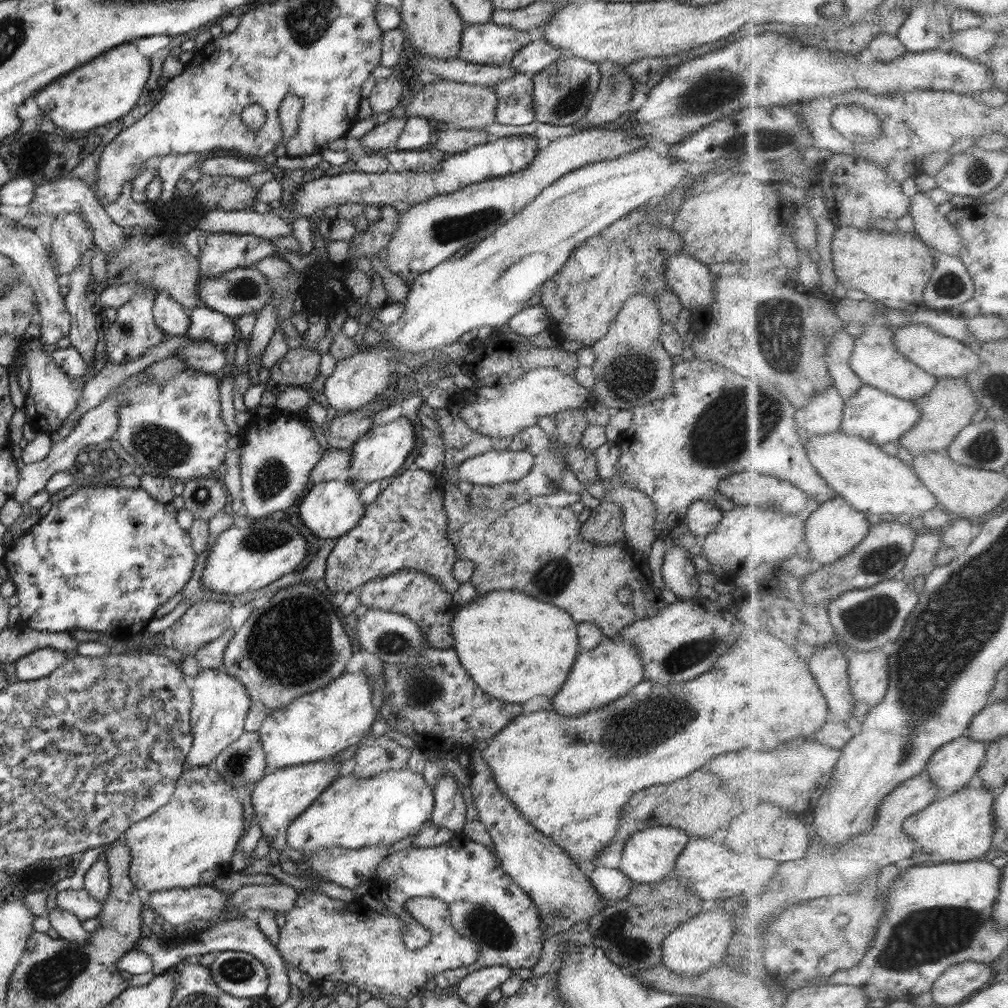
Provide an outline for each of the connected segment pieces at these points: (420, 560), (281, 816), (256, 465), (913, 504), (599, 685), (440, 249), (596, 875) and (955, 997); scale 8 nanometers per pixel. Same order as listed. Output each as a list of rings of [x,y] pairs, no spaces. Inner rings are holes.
[[[407,469],[403,474],[394,478],[387,488],[378,494],[376,500],[365,504],[364,514],[357,525],[343,534],[330,551],[325,560],[326,574],[324,582],[332,592],[357,592],[364,584],[374,579],[382,579],[400,570],[419,570],[420,573],[434,577],[448,594],[455,594],[460,583],[452,578],[452,567],[459,559],[453,542],[448,538],[447,514],[443,509],[443,486],[445,481],[433,472],[417,469]]]
[[[335,756],[327,760],[272,771],[272,774],[264,775],[255,783],[254,789],[250,792],[249,809],[258,819],[262,835],[268,840],[270,848],[286,852],[286,857],[294,864],[302,863],[301,852],[288,846],[287,828],[340,776],[340,769],[341,763]]]
[[[275,409],[266,416],[252,415],[243,428],[246,440],[240,441],[242,511],[249,521],[269,517],[273,512],[290,508],[303,496],[310,471],[326,452],[312,429],[297,414],[280,414]]]
[[[842,430],[827,435],[811,435],[805,444],[814,466],[830,486],[836,488],[850,504],[869,514],[896,514],[904,520],[924,516],[928,510],[941,507],[939,498],[916,472],[897,456],[883,449],[883,445]]]
[[[607,638],[596,648],[581,653],[569,670],[566,682],[551,698],[550,708],[564,717],[576,717],[610,704],[645,680],[640,655],[630,641]]]
[[[622,128],[580,130],[538,150],[533,162],[523,172],[464,186],[452,194],[440,194],[417,205],[410,205],[408,211],[398,214],[396,230],[386,247],[384,265],[394,274],[400,275],[409,287],[423,271],[432,270],[440,263],[454,258],[468,244],[478,243],[492,234],[564,175],[596,162],[615,160],[629,152],[648,147],[648,143],[630,130],[624,132]]]
[[[604,866],[596,867],[589,879],[598,894],[601,894],[605,900],[605,906],[623,899],[634,885],[633,880],[630,880],[620,869],[604,868]]]
[[[966,961],[948,969],[935,983],[934,1002],[942,1006],[962,1005],[974,997],[994,978],[992,966],[984,962]]]

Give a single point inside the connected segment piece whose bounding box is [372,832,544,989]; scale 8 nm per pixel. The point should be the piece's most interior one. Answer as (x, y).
(487, 907)

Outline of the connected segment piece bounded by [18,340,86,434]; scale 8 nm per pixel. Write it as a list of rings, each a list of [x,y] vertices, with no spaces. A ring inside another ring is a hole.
[[[26,340],[26,344],[21,346],[20,354],[24,354],[24,369],[29,371],[29,392],[26,393],[23,411],[27,416],[27,422],[32,424],[37,433],[51,434],[55,430],[61,429],[67,416],[75,411],[77,402],[82,396],[84,386],[84,376],[70,378],[58,367],[51,353],[44,351],[40,340]]]

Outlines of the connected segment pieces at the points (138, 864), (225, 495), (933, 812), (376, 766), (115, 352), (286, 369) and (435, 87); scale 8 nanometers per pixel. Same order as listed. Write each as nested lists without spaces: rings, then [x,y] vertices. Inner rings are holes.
[[[193,766],[180,775],[176,781],[174,794],[170,802],[161,806],[148,818],[135,822],[123,834],[121,840],[128,845],[132,861],[129,877],[137,889],[148,892],[172,889],[188,889],[212,884],[218,868],[226,866],[237,850],[244,830],[244,804],[238,801],[238,791],[230,786],[210,766]]]
[[[198,477],[184,483],[181,494],[185,504],[183,508],[191,512],[194,518],[202,517],[208,524],[215,512],[228,509],[232,498],[217,478]]]
[[[979,782],[962,789],[960,792],[933,802],[926,810],[914,814],[905,822],[905,831],[920,844],[920,851],[940,854],[944,863],[980,861],[992,848],[992,838],[996,836],[995,802],[997,794]]]
[[[386,734],[374,738],[365,736],[358,744],[354,755],[355,778],[372,778],[388,770],[404,770],[410,758],[410,749],[400,745]]]
[[[138,293],[127,303],[116,309],[118,317],[114,323],[109,323],[105,329],[105,351],[108,354],[108,361],[116,364],[128,364],[139,358],[140,354],[146,351],[148,346],[154,346],[159,342],[164,342],[166,335],[161,328],[156,326],[153,315],[153,304],[155,299],[148,293]]]
[[[314,348],[290,349],[280,361],[265,371],[269,383],[278,387],[303,387],[320,375],[322,354]]]
[[[440,80],[425,84],[406,108],[406,117],[434,119],[455,129],[484,129],[496,122],[498,97],[493,87]]]

